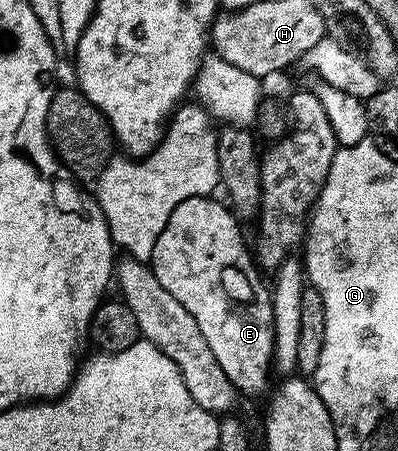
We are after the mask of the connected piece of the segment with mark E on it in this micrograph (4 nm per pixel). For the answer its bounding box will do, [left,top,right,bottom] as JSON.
[148,196,274,396]

